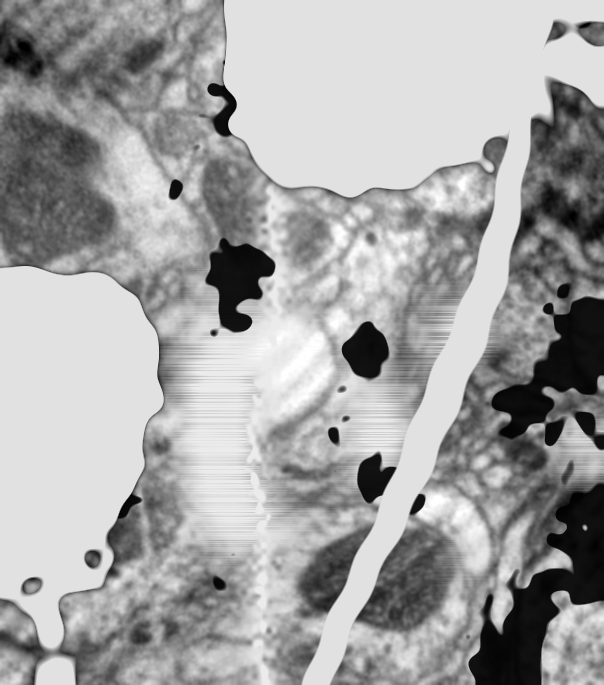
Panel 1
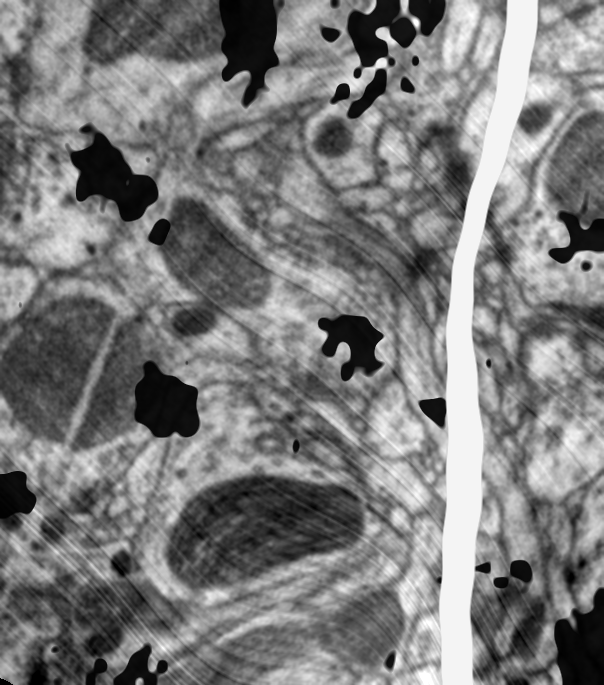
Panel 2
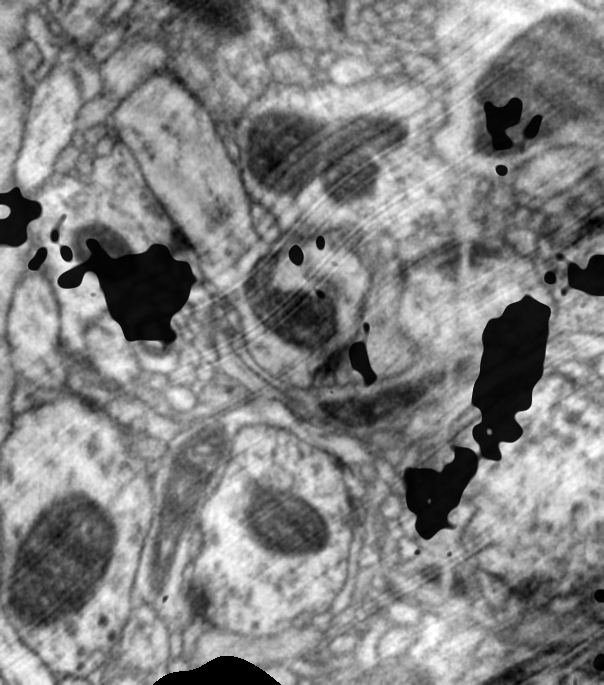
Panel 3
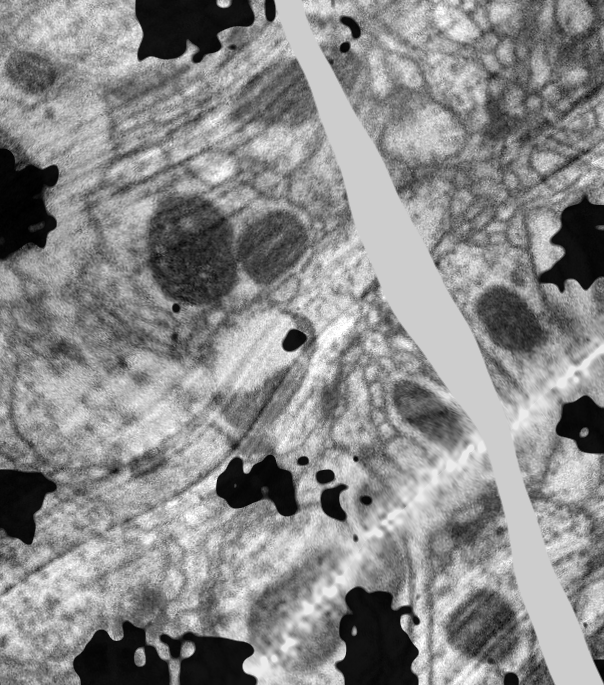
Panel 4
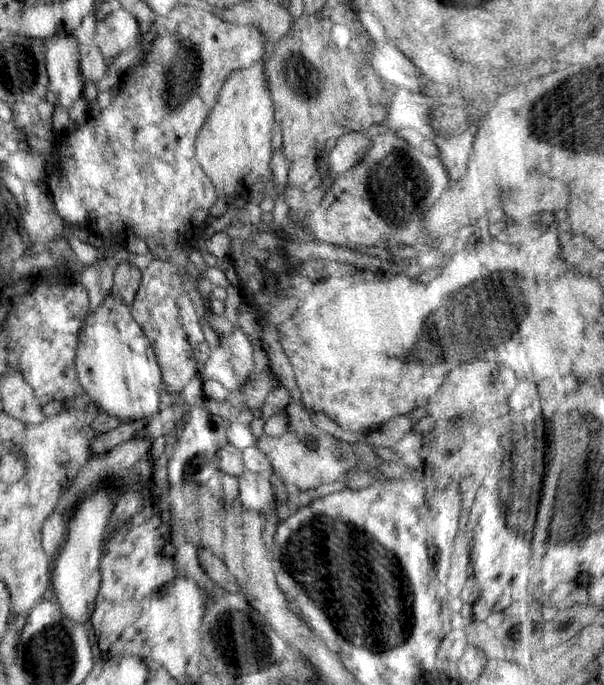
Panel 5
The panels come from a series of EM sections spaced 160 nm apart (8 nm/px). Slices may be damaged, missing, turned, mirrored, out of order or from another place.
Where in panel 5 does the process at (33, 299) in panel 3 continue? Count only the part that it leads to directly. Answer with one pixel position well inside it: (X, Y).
(75, 574)

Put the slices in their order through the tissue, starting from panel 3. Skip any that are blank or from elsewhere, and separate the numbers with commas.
3, 4, 1, 5, 2

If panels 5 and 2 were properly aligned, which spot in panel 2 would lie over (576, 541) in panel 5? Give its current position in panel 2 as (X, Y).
(32, 427)

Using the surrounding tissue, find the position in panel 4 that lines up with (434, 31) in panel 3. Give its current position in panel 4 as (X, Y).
(115, 116)

